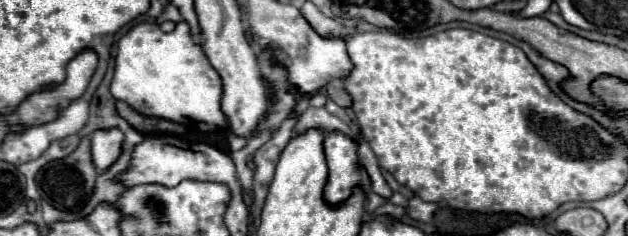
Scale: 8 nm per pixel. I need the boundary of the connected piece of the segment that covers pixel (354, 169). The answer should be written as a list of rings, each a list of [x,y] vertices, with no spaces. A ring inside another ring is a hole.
[[[335,130],[323,140],[323,152],[329,166],[329,178],[323,188],[323,200],[337,208],[351,198],[353,188],[361,188],[365,194],[371,188],[371,178],[359,162],[357,142],[347,134]]]

